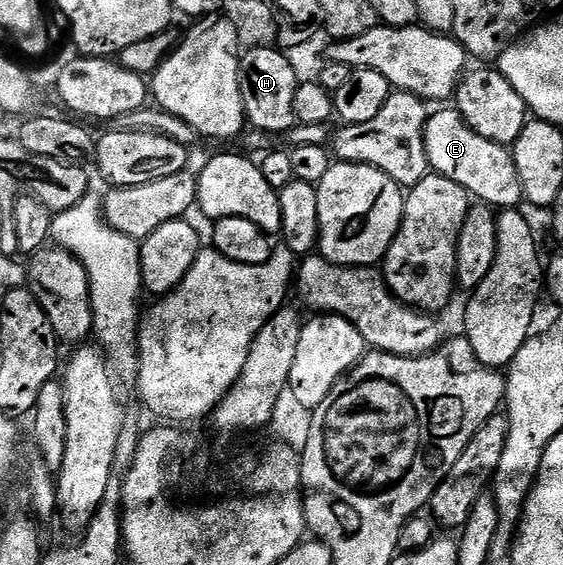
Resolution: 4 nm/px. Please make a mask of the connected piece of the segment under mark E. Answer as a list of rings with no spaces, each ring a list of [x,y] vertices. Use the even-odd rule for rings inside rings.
[[[458,110],[439,111],[430,116],[425,129],[425,149],[430,170],[457,181],[476,200],[492,208],[515,207],[524,202],[523,182],[517,173],[514,154],[504,144],[481,137],[459,115]]]

